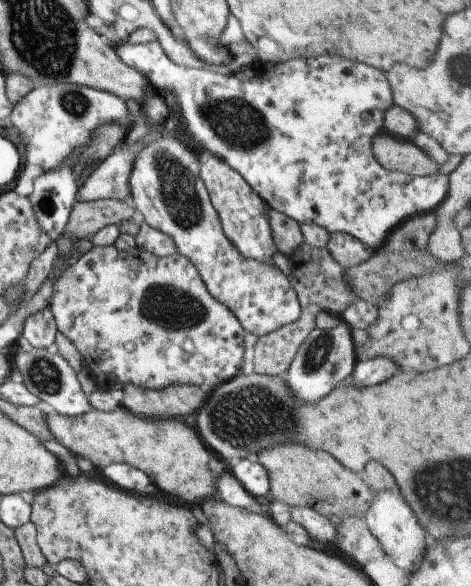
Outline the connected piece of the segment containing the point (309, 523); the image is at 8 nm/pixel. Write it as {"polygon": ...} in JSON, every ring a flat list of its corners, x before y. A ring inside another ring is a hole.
{"polygon":[[290,507,291,521,297,522,304,533,311,539,317,539,323,543,337,543,337,529,335,525,321,513,317,513,313,507]]}

